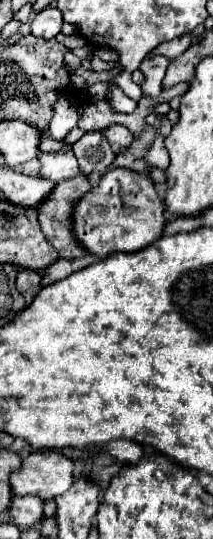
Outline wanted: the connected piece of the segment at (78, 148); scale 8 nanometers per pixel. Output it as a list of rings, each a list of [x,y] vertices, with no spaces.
[[[99,131],[85,133],[77,143],[73,143],[73,153],[79,161],[79,169],[85,175],[89,175],[93,171],[105,173],[115,159],[111,145]]]

